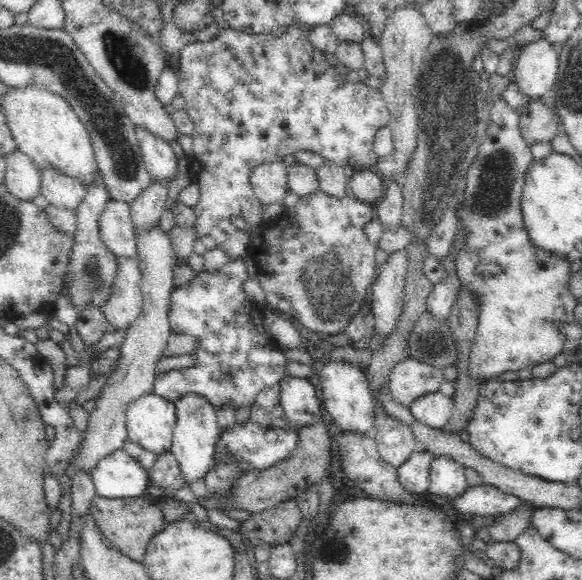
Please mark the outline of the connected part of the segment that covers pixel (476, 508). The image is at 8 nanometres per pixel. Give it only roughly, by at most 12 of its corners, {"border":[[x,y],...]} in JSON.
{"border":[[483,483],[451,502],[460,517],[512,513],[524,501]]}

